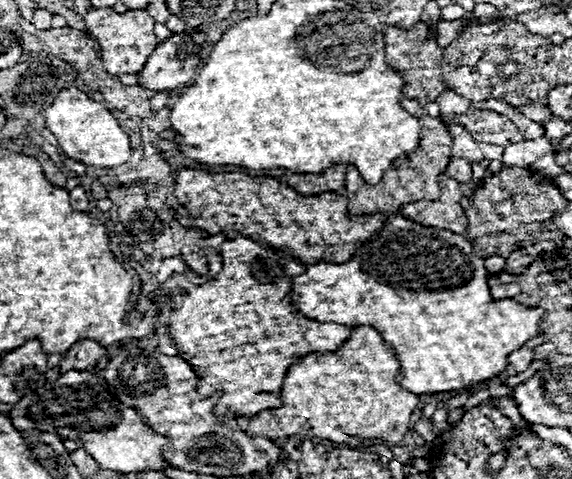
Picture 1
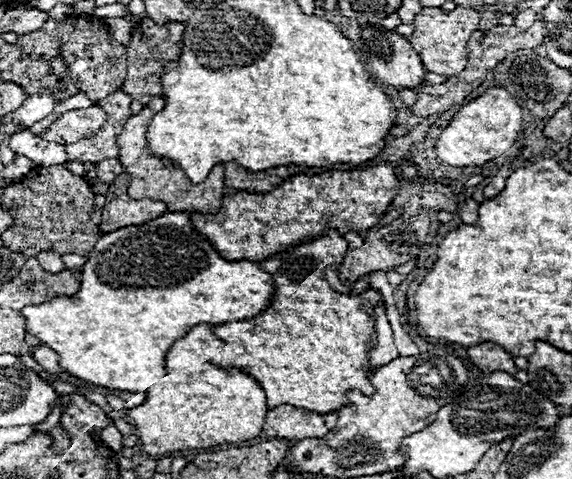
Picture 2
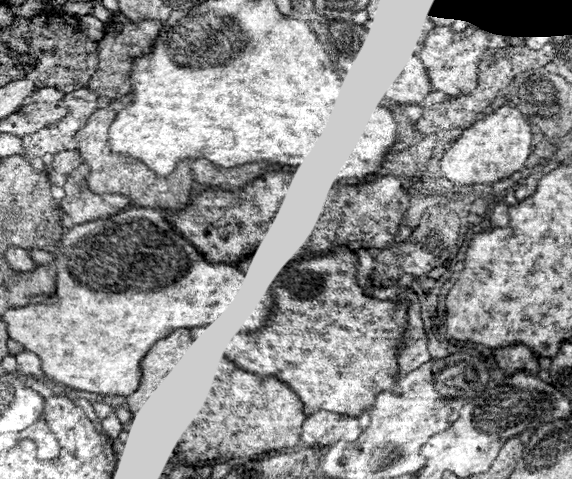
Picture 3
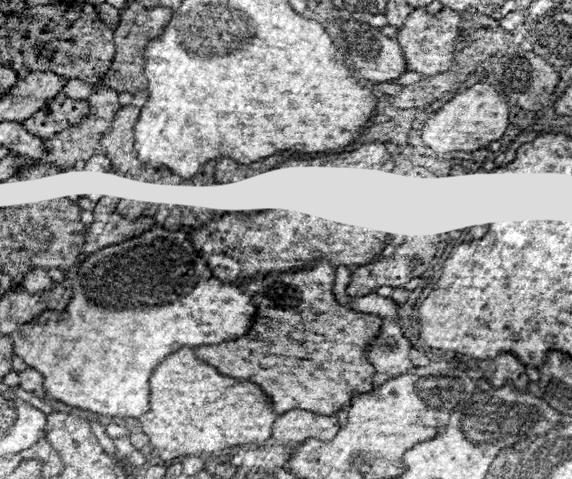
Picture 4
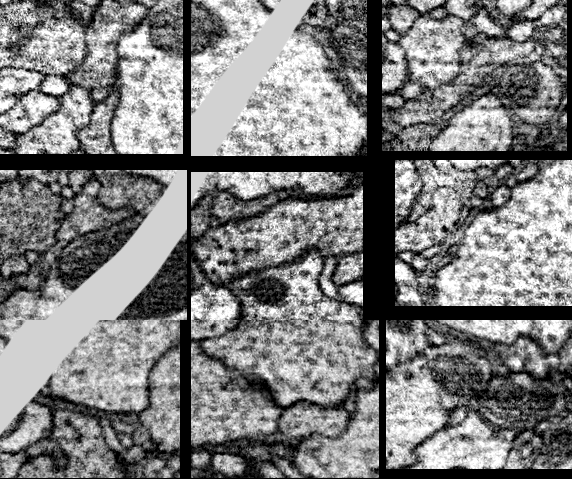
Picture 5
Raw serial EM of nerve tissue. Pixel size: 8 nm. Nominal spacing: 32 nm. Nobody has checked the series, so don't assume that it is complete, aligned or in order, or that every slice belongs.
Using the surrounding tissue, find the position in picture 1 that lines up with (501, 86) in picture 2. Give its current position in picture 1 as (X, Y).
(68, 87)

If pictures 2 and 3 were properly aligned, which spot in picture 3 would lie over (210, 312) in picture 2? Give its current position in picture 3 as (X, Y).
(194, 316)

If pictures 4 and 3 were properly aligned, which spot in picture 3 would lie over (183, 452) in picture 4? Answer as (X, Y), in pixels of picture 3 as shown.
(214, 455)

